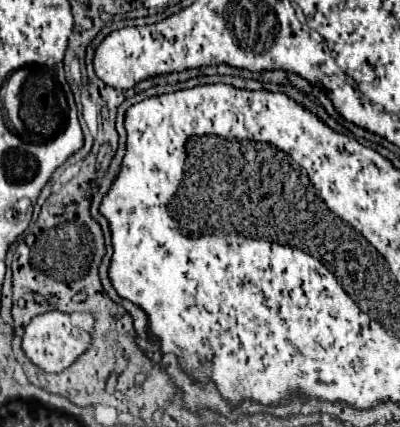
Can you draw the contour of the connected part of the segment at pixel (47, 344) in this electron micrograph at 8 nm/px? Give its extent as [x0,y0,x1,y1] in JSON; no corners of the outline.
[22,310,90,372]

